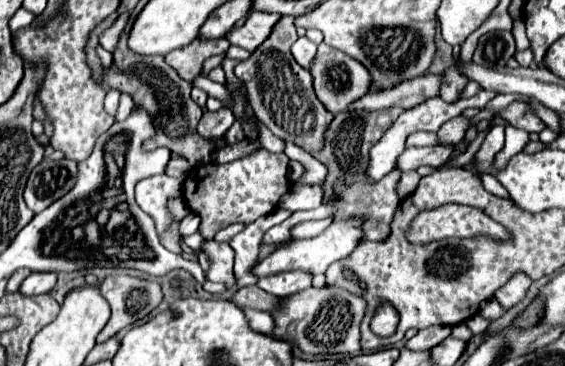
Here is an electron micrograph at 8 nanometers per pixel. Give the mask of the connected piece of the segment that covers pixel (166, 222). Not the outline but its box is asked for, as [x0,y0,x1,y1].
[136,175,182,235]

